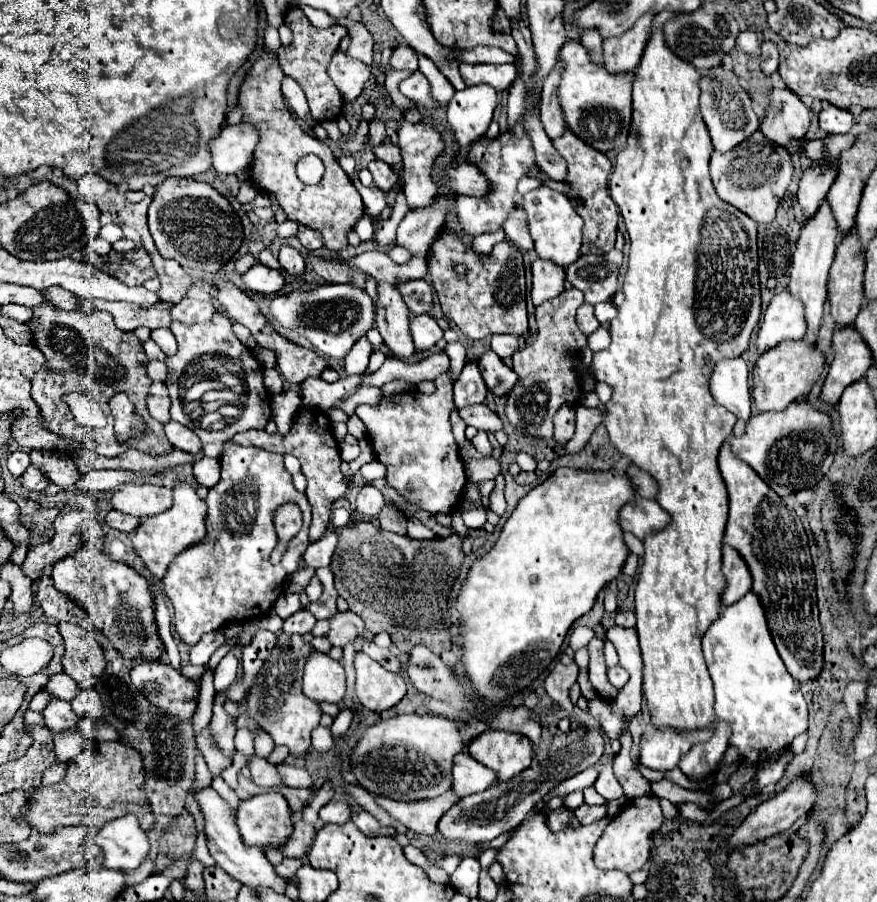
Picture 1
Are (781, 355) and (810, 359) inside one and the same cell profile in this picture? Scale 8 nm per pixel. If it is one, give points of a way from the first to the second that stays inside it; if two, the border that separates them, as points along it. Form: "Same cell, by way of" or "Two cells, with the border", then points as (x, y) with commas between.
Same cell, by way of (796, 359)

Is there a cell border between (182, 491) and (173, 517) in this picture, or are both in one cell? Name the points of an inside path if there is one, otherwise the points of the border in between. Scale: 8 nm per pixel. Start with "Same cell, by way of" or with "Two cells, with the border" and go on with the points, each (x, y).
Same cell, by way of (182, 504)

